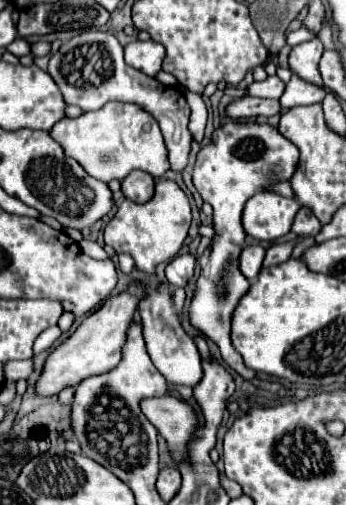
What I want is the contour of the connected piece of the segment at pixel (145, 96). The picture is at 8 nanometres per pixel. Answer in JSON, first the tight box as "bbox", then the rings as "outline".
{"bbox":[49,32,191,172],"outline":[[[87,32],[65,42],[49,62],[49,74],[57,82],[63,92],[67,104],[81,106],[83,110],[99,110],[111,100],[117,102],[135,102],[145,106],[151,112],[163,132],[171,168],[181,172],[187,164],[187,156],[191,150],[191,132],[187,130],[189,122],[189,106],[185,96],[175,86],[159,84],[155,78],[145,76],[143,72],[129,68],[123,62],[123,46],[111,32]]]}

